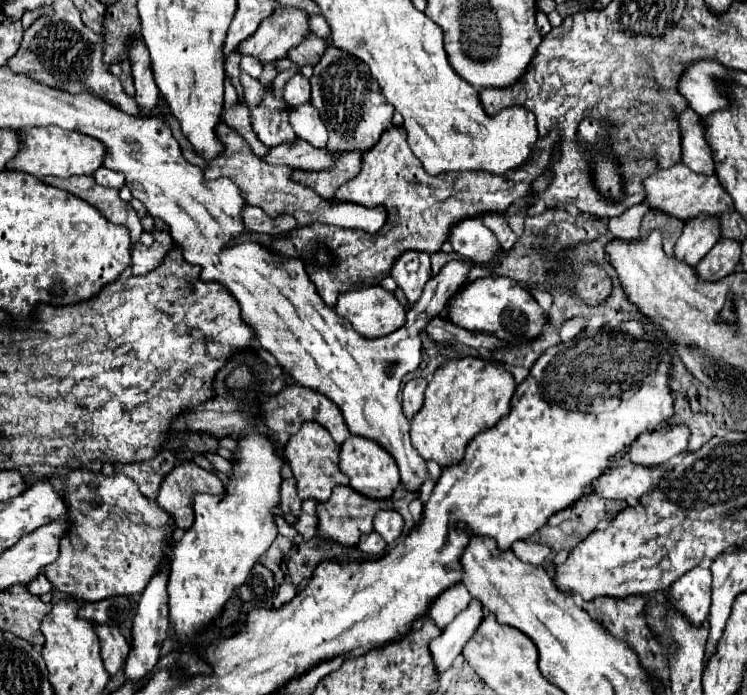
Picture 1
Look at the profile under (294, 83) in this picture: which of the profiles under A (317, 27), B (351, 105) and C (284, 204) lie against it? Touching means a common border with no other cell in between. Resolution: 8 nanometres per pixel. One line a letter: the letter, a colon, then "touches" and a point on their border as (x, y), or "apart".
A: apart
B: touches (310, 89)
C: apart

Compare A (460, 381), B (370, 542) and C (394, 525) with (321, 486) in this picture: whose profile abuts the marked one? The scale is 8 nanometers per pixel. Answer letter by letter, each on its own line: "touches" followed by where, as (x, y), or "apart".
A: apart
B: apart
C: apart

